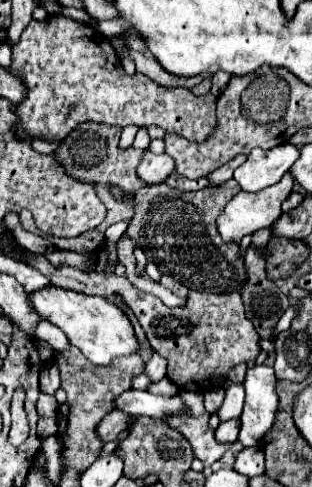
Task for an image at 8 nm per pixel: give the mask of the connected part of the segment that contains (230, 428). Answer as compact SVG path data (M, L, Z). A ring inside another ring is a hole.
M231 419L230 421L221 422L215 430L215 437L221 443L233 443L238 438L240 430L240 421Z

